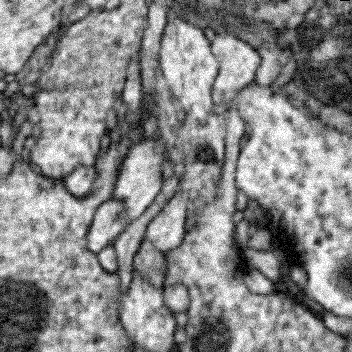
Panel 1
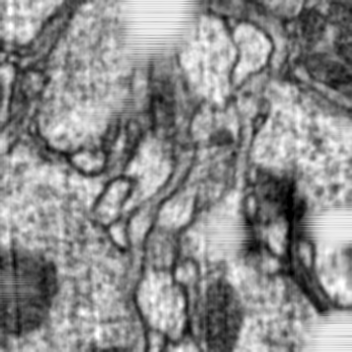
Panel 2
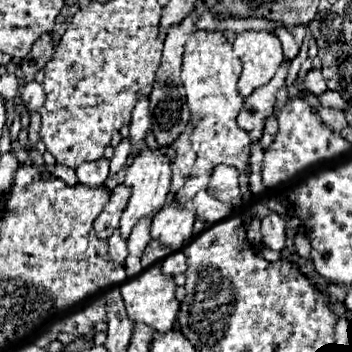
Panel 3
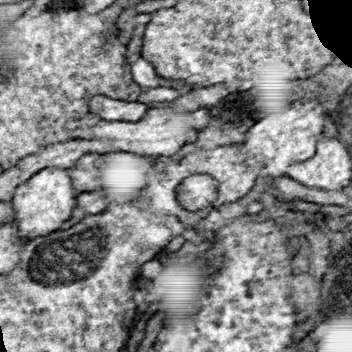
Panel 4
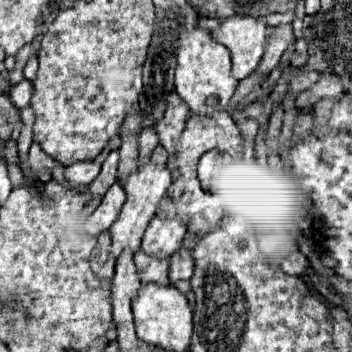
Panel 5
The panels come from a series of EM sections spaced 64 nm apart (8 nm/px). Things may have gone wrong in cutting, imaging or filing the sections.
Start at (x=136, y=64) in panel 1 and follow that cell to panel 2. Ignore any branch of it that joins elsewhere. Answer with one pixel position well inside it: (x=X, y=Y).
(x=142, y=93)

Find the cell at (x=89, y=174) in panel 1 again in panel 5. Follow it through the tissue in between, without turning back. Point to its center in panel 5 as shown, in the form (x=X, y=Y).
(x=77, y=174)

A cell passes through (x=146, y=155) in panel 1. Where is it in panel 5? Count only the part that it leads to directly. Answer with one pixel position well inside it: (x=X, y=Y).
(x=149, y=184)

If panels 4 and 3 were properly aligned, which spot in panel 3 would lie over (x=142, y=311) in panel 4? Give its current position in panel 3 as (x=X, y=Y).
(x=289, y=255)

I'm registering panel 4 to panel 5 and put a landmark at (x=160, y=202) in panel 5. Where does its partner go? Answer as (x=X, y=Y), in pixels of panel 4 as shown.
(x=146, y=154)

